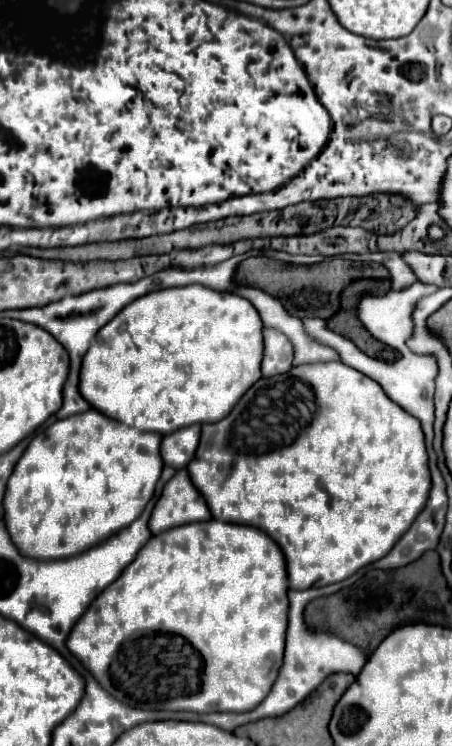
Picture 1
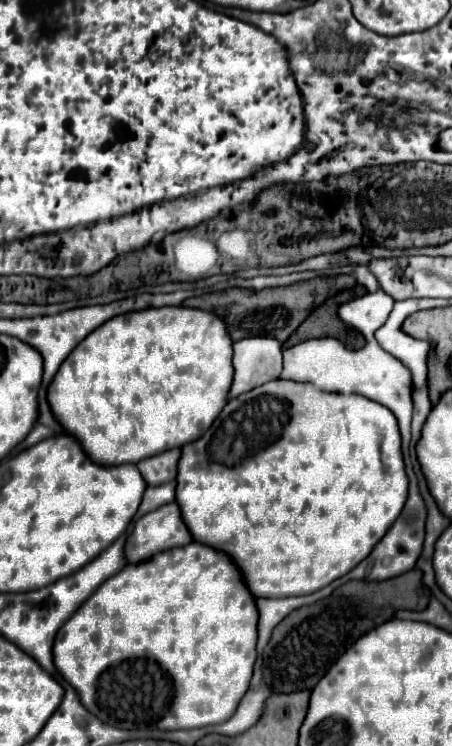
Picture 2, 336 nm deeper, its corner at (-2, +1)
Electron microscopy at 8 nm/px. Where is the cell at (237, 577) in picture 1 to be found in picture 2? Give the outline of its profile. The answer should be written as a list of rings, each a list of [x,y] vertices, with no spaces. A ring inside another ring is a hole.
[[[190,542],[188,546],[178,546],[178,548],[154,554],[144,562],[126,564],[118,574],[102,582],[98,590],[58,630],[52,652],[54,652],[54,664],[60,670],[60,674],[76,688],[76,692],[80,694],[80,700],[84,700],[84,706],[92,714],[96,714],[102,722],[108,722],[110,726],[120,726],[120,728],[132,728],[132,730],[136,728],[190,730],[190,728],[202,728],[210,724],[222,724],[234,716],[242,696],[250,688],[254,662],[256,662],[256,642],[258,642],[258,608],[256,608],[256,598],[252,596],[252,592],[248,590],[242,578],[242,572],[232,562],[232,558],[228,558],[228,554],[212,546],[204,546],[200,542]]]

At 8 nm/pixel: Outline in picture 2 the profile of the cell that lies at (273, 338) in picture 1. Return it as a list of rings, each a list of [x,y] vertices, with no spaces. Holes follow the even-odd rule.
[[[244,338],[234,344],[234,382],[230,398],[278,378],[282,372],[282,344],[274,338]]]

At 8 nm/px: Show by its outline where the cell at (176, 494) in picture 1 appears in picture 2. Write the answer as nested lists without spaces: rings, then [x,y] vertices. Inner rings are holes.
[[[170,502],[144,514],[136,522],[134,532],[126,540],[126,560],[142,562],[160,550],[186,546],[188,542],[192,542],[192,534],[182,520],[178,504]]]

